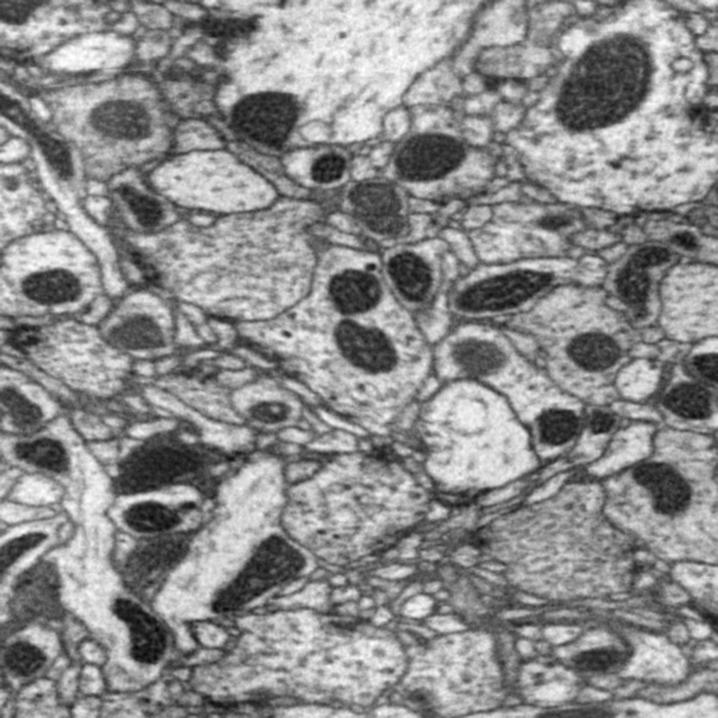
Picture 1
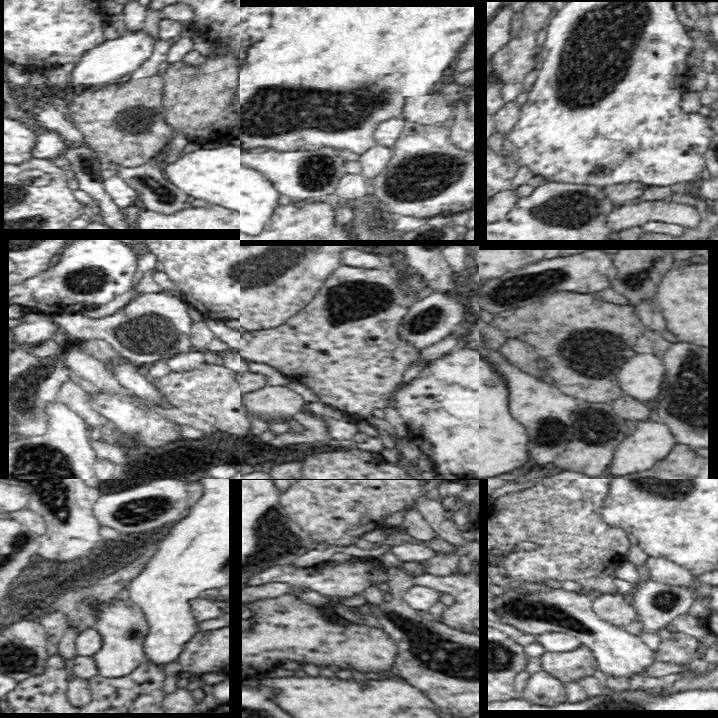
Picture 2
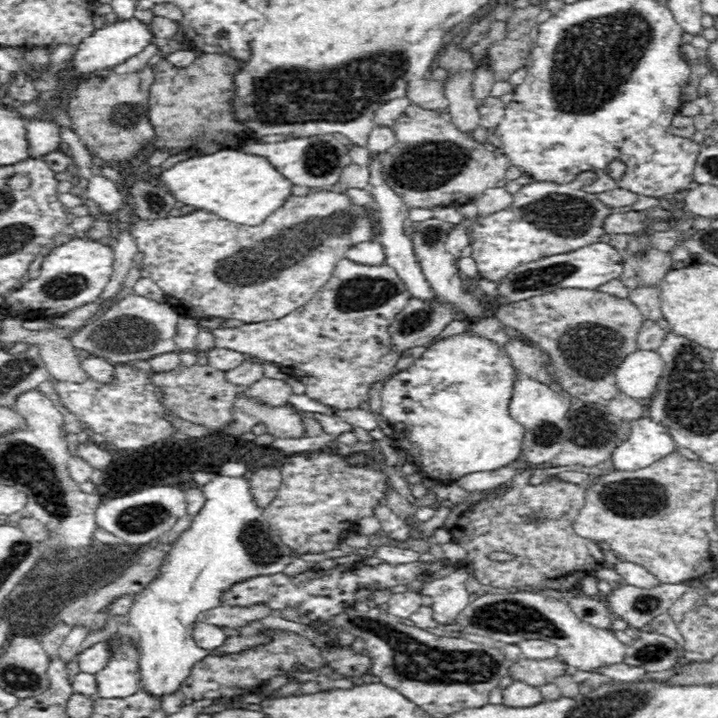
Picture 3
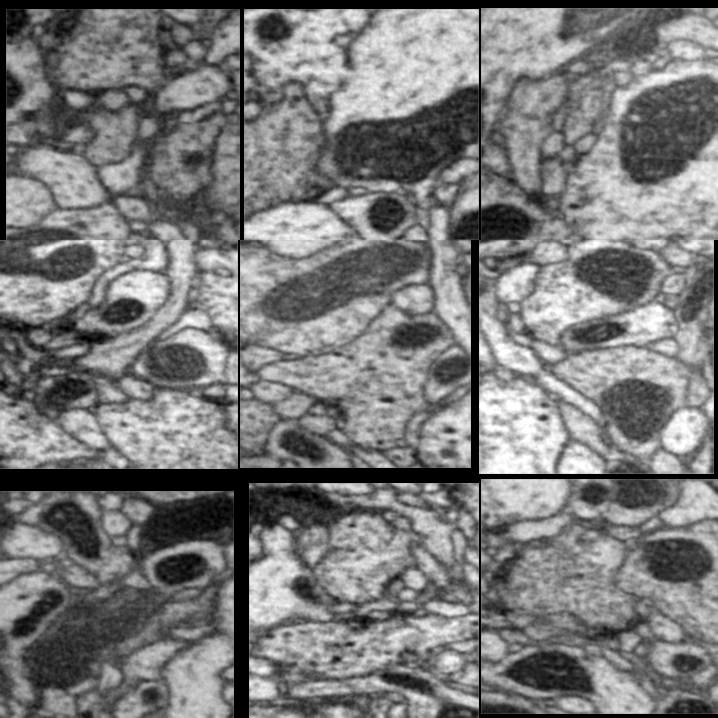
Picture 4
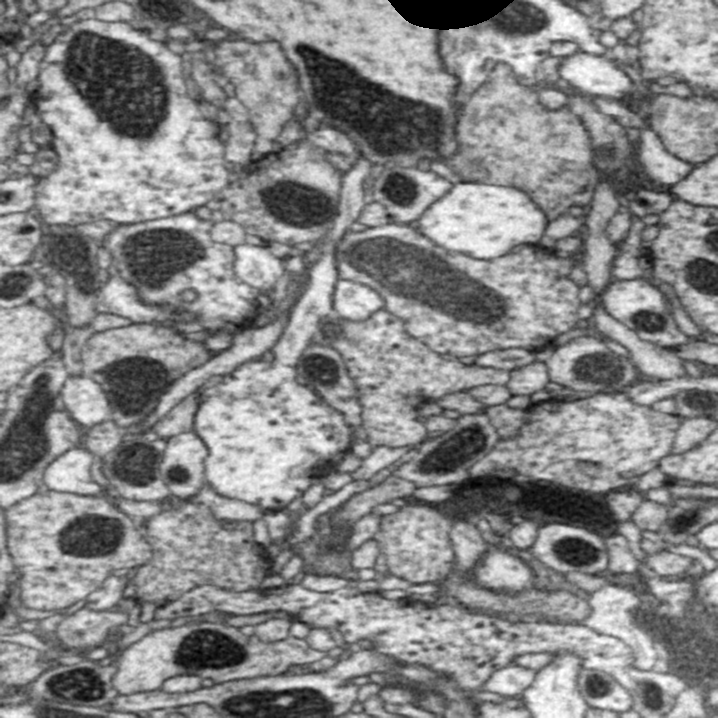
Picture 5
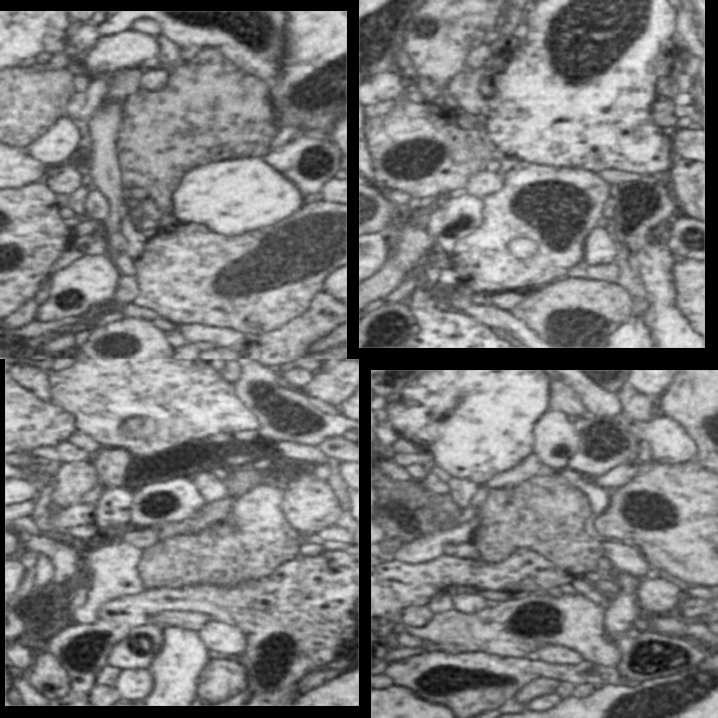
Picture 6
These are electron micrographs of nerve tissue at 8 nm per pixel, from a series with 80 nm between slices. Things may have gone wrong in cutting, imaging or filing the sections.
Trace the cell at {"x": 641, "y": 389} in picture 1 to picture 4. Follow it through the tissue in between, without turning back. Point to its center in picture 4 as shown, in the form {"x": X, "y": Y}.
{"x": 681, "y": 434}

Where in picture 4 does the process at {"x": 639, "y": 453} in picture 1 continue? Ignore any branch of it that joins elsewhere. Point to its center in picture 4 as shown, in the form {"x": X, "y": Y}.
{"x": 700, "y": 501}

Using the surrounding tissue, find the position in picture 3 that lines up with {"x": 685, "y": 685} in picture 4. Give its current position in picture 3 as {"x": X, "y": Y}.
{"x": 646, "y": 625}

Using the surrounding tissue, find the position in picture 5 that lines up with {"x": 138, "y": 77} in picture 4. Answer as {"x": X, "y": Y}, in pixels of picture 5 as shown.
{"x": 659, "y": 69}

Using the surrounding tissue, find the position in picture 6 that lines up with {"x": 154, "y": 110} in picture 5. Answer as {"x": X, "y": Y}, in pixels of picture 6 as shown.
{"x": 557, "y": 61}

